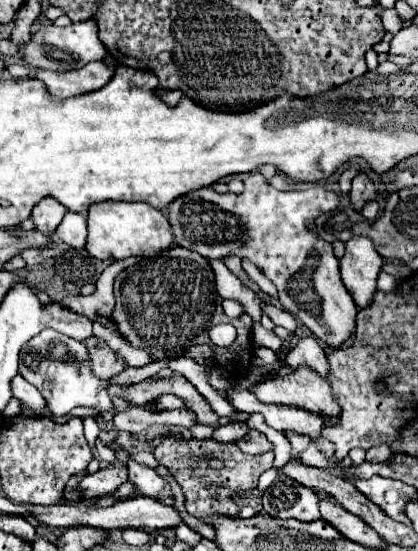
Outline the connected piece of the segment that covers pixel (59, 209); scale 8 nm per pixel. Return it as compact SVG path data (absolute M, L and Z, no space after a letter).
M43 198L31 214L33 228L39 230L41 234L51 234L57 230L63 214L67 212L65 206L59 206L59 202L53 202L53 198Z

